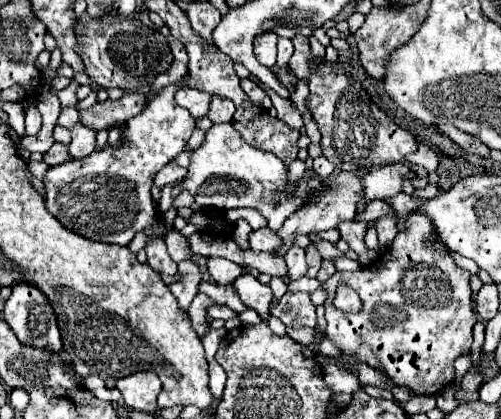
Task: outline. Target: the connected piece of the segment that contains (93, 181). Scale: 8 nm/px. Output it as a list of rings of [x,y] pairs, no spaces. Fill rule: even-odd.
[[[186,81],[168,85],[150,105],[146,105],[146,111],[126,121],[118,149],[106,143],[106,147],[88,157],[48,169],[42,179],[46,185],[46,209],[66,229],[94,241],[128,245],[136,233],[150,229],[160,221],[158,205],[150,195],[154,177],[186,149],[196,125],[194,117],[174,101],[174,93],[184,85]]]

